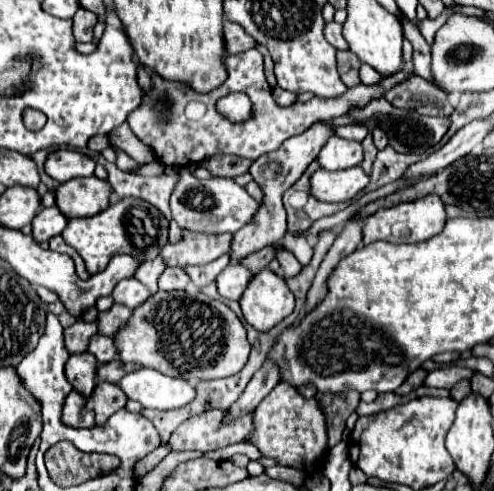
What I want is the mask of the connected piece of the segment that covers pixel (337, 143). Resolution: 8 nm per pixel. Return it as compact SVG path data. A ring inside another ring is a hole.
M331 136L327 144L321 148L317 162L325 170L341 170L361 164L363 148L355 140L345 140L339 136Z

